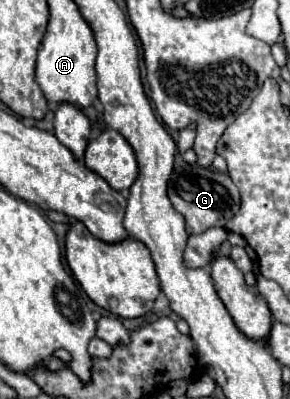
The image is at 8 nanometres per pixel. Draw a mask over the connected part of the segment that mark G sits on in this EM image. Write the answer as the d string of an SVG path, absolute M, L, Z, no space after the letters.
M189 164L185 168L173 170L167 192L175 210L183 214L187 222L187 234L203 234L213 226L225 226L227 220L231 220L241 206L239 190L231 182L229 174L213 168L203 168L199 164Z

